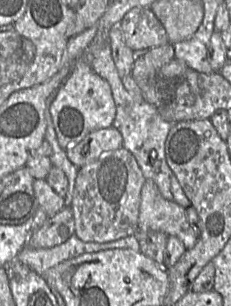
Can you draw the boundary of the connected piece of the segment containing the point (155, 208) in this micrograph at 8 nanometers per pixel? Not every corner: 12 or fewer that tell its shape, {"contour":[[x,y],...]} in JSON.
{"contour":[[152,180],[141,190],[138,231],[198,238],[186,209],[164,199]]}

